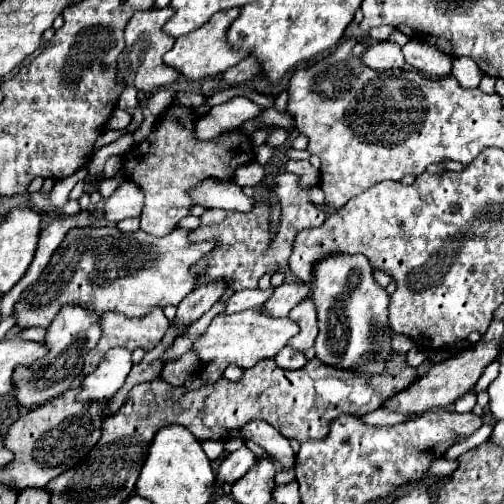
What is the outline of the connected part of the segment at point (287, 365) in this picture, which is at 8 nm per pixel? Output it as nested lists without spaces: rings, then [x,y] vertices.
[[[284,347],[284,349],[280,351],[280,355],[276,355],[274,361],[276,361],[276,365],[282,367],[282,369],[300,369],[300,367],[306,365],[304,353],[294,351],[294,349],[290,349],[290,347]]]

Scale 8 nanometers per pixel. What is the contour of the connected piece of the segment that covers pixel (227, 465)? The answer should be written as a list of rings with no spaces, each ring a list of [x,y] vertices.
[[[240,447],[238,451],[228,453],[218,467],[216,487],[222,487],[224,483],[236,483],[254,463],[256,463],[256,455],[246,447]]]

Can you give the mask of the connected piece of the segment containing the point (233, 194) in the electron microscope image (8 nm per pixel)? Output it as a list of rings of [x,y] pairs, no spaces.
[[[208,179],[190,189],[190,199],[202,207],[220,207],[224,210],[250,211],[254,199],[244,194],[242,188],[232,181]]]

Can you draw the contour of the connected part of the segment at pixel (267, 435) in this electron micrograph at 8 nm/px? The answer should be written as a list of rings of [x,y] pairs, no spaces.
[[[260,419],[248,421],[242,427],[242,437],[258,443],[260,447],[264,447],[266,453],[274,461],[278,461],[284,469],[294,465],[294,451],[290,447],[290,441],[286,437],[282,437],[270,423],[260,421]]]

